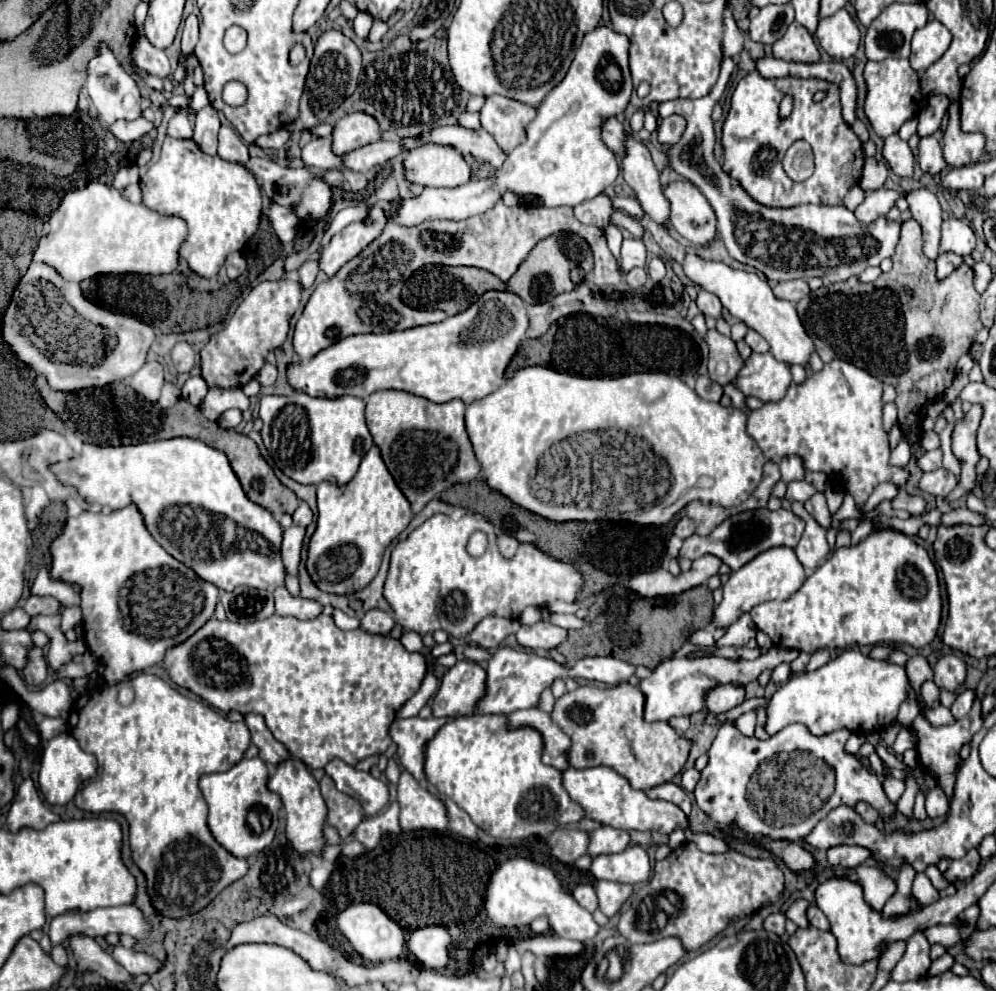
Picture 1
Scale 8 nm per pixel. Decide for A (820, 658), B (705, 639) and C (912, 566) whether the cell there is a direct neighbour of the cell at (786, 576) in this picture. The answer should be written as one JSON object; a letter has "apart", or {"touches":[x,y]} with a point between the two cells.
{"A":"apart","B":{"touches":[717,627]},"C":{"touches":[780,599]}}

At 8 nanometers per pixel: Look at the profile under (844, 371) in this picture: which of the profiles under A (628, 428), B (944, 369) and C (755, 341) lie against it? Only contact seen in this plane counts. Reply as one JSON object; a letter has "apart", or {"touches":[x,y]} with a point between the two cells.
{"A":{"touches":[753,438]},"B":{"touches":[857,367]},"C":"apart"}

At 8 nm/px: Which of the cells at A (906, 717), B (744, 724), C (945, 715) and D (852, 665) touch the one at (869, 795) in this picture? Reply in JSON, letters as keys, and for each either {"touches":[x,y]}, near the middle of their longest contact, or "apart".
{"A":"apart","B":{"touches":[741,732]},"C":"apart","D":{"touches":[811,732]}}

